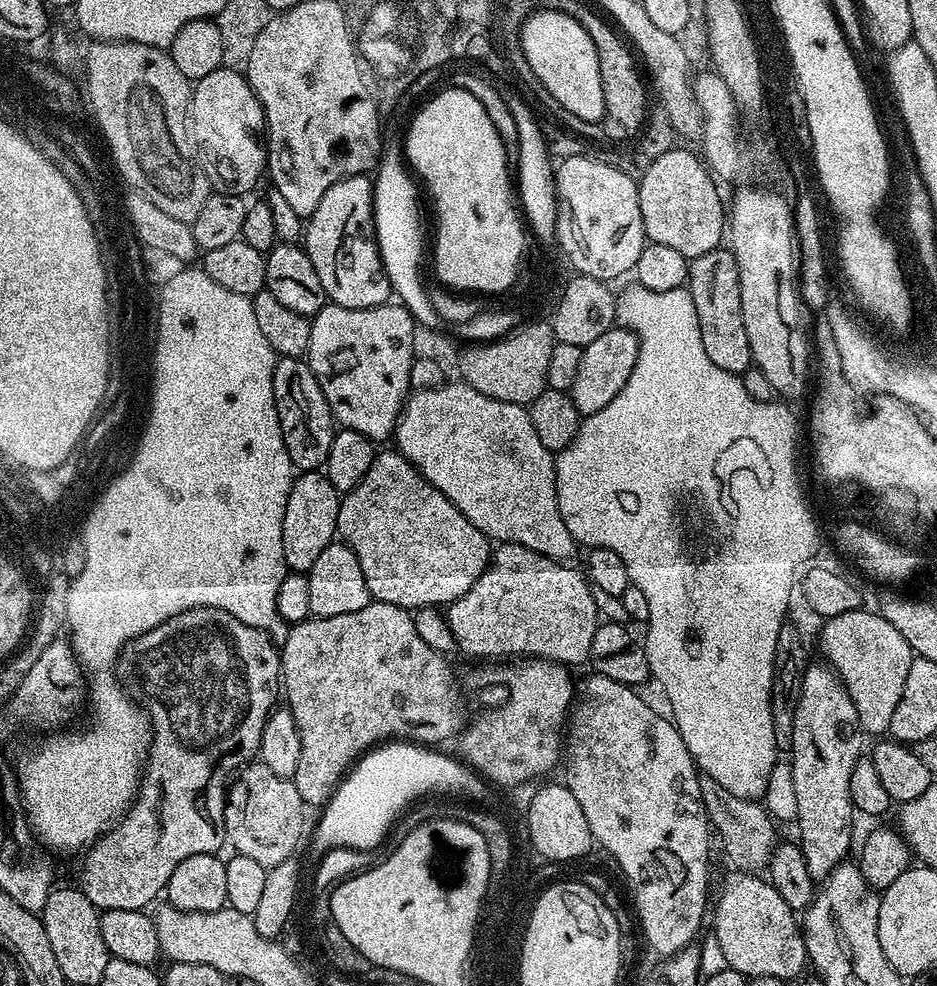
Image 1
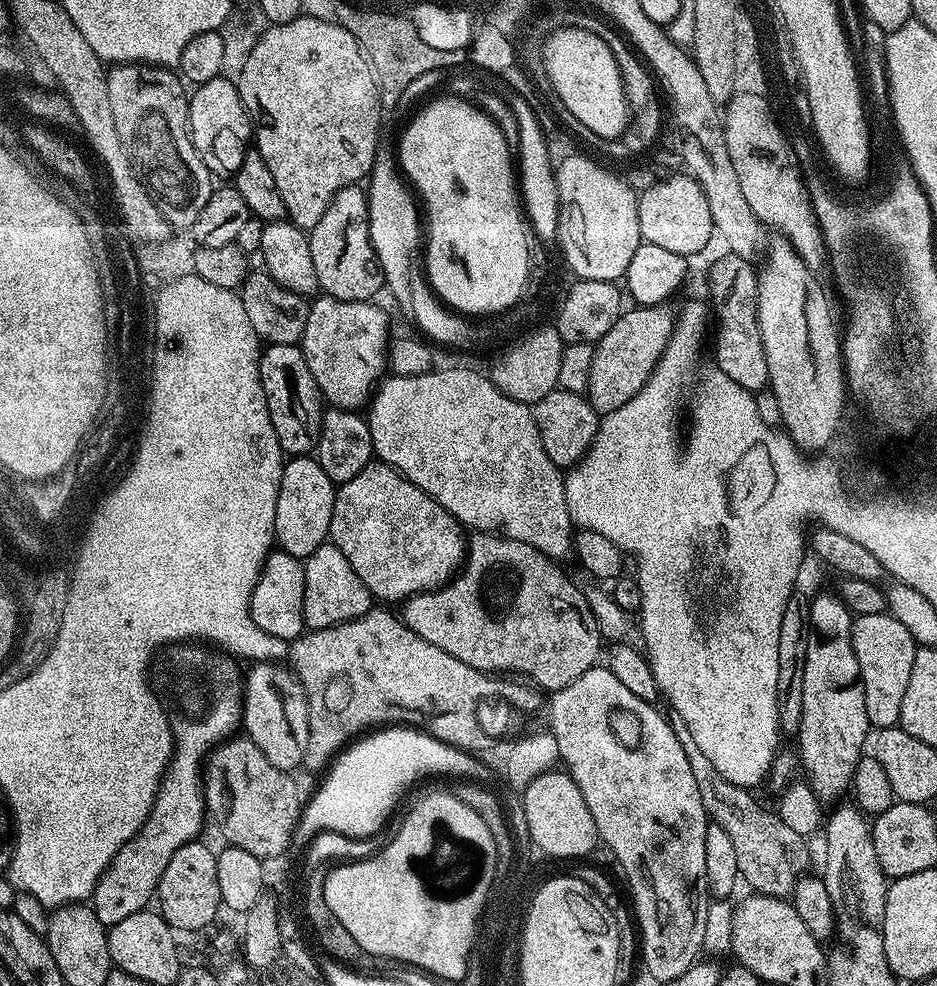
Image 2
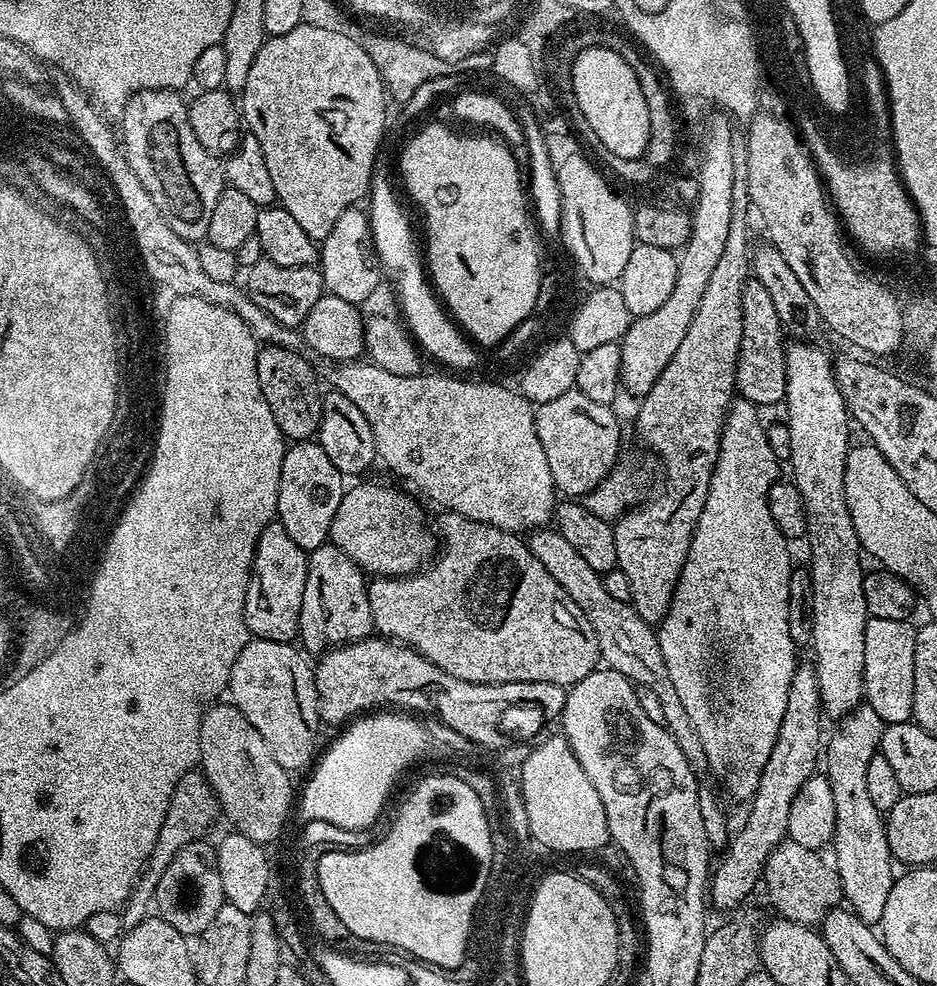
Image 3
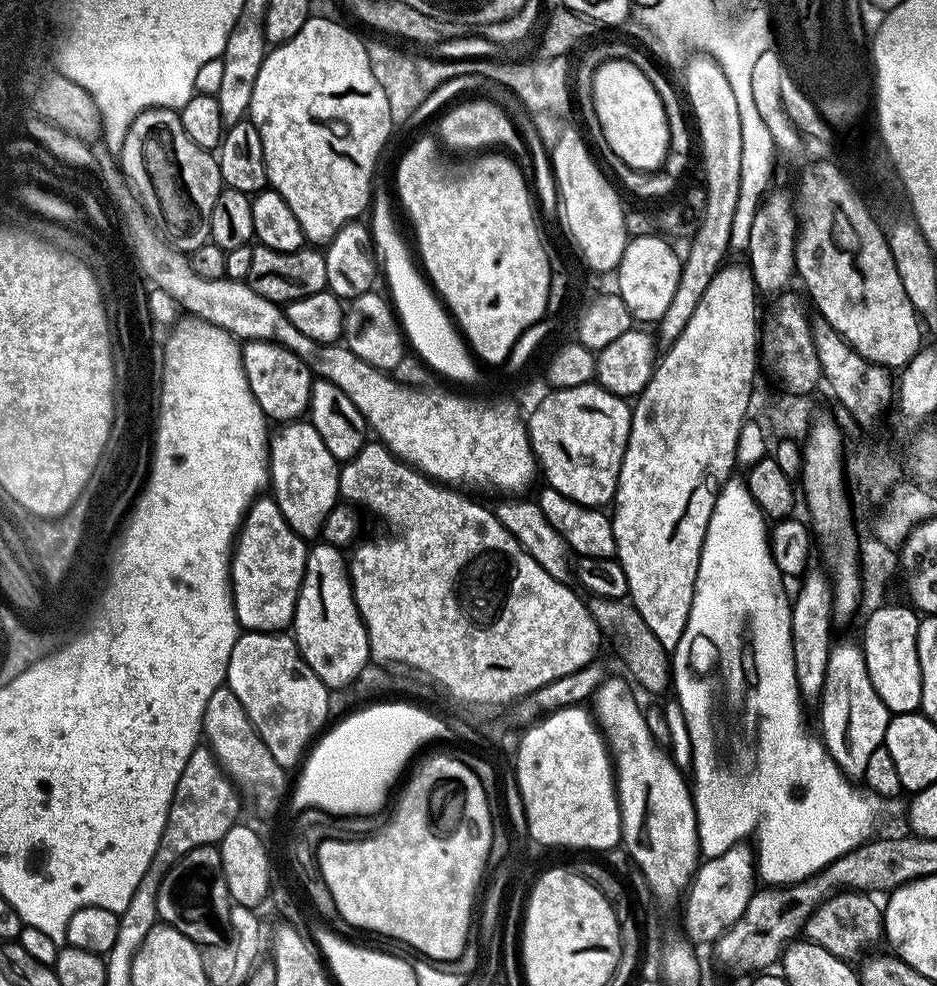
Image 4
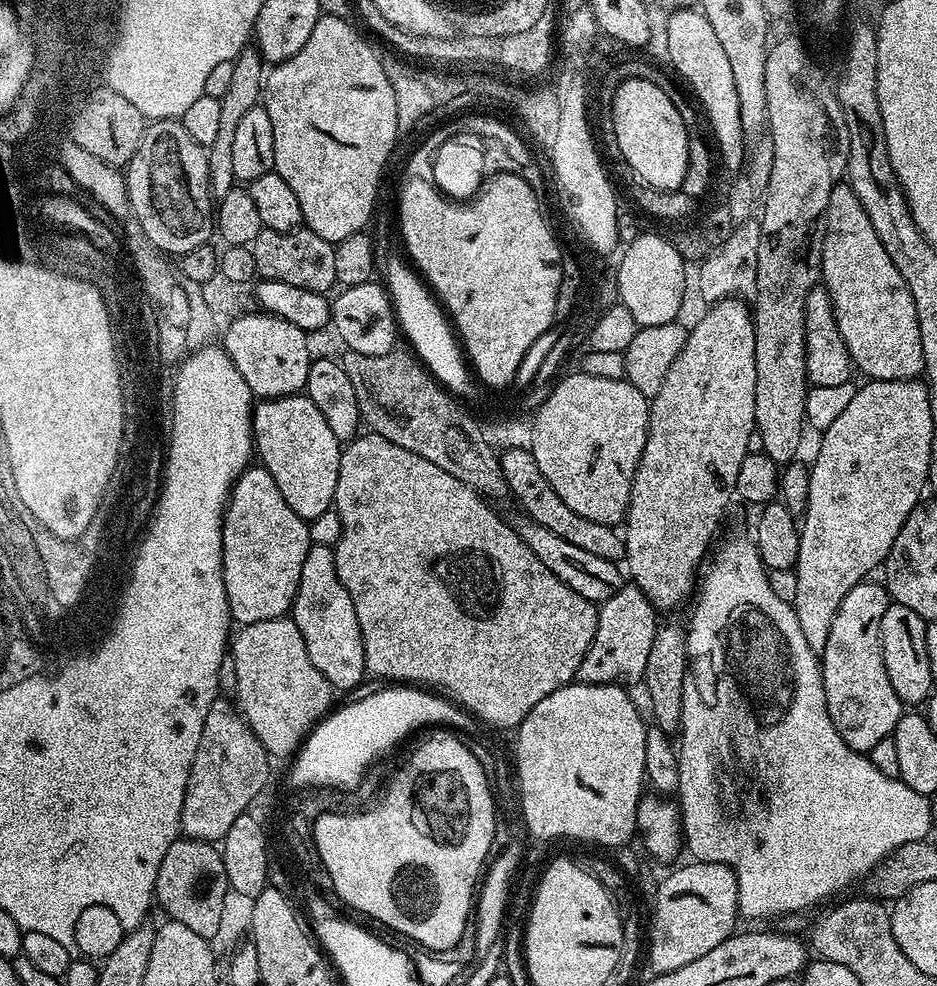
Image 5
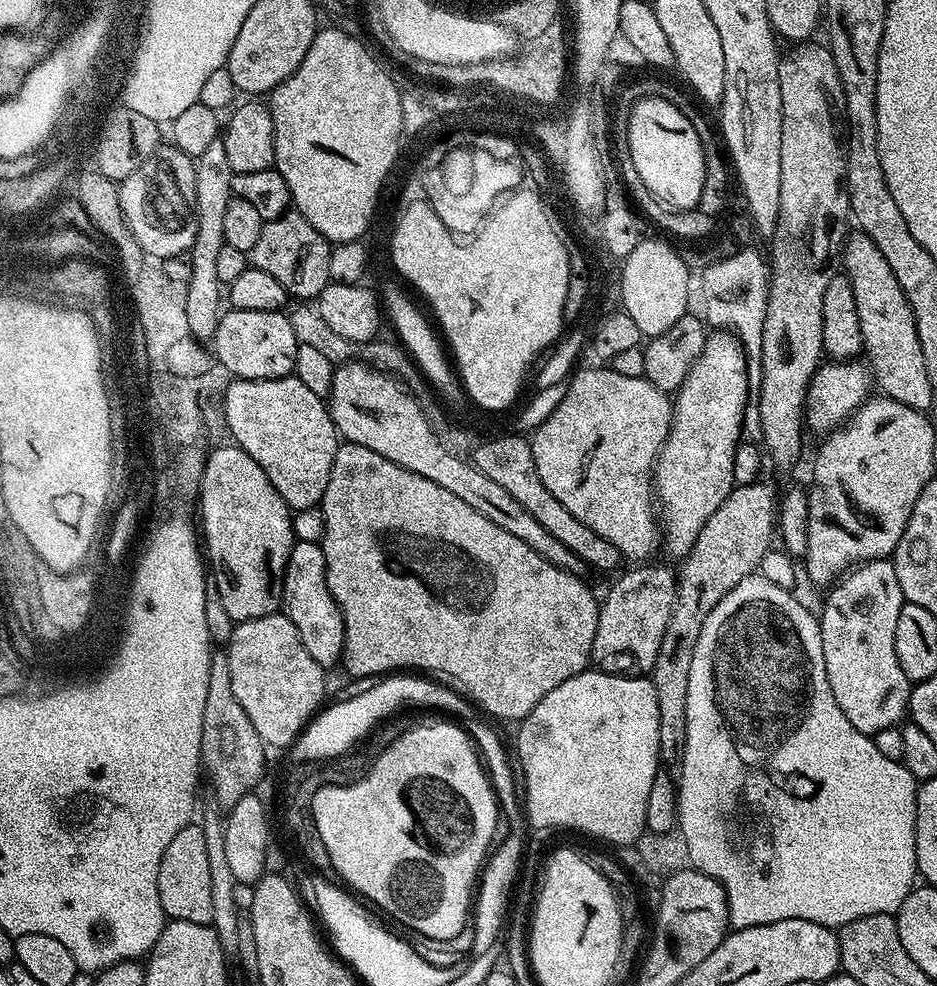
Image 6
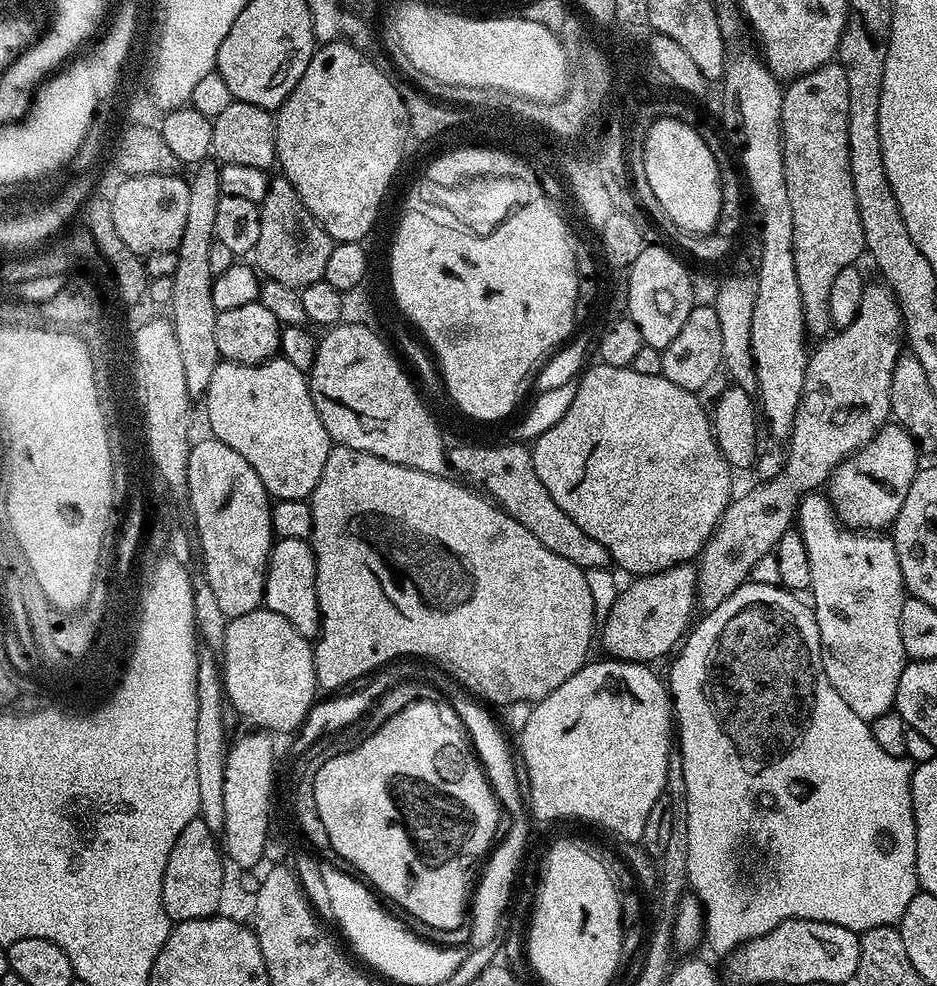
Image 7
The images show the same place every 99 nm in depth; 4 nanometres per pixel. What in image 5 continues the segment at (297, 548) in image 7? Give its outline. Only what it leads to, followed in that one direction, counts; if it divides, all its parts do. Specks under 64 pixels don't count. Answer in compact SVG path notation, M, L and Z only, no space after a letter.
M312 544L306 554L306 560L302 562L302 574L298 582L298 590L296 597L292 603L292 610L290 618L298 626L298 630L302 634L302 642L306 642L306 654L310 654L310 662L314 662L314 666L318 670L318 674L322 674L322 678L326 678L326 682L334 690L340 688L356 688L360 684L360 679L366 676L366 669L364 666L364 651L362 650L362 632L358 626L358 614L354 614L354 602L350 602L350 594L346 594L346 586L342 586L342 582L338 578L338 570L336 569L336 553L332 548L327 548L321 544Z

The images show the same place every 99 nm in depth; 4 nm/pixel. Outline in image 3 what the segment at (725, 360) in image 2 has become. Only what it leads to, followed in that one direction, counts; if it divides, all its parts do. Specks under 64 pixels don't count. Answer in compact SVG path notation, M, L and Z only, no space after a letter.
M754 278L744 284L742 290L742 342L736 363L736 392L743 399L757 406L779 405L786 390L786 362L784 361L785 325L780 323L774 298L770 298L766 286Z

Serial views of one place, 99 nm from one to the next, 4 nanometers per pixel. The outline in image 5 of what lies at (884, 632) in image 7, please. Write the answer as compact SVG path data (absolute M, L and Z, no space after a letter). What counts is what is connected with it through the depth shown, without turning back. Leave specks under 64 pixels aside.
M862 582L842 598L842 606L838 606L838 614L834 614L834 623L830 625L830 638L826 638L826 646L820 656L820 673L824 679L826 690L826 706L830 710L830 718L842 734L846 746L855 752L867 754L871 748L878 746L882 738L891 736L904 715L905 705L898 698L894 686L890 682L890 674L886 674L886 662L882 658L882 638L880 623L882 614L886 614L890 597L883 583L868 584Z

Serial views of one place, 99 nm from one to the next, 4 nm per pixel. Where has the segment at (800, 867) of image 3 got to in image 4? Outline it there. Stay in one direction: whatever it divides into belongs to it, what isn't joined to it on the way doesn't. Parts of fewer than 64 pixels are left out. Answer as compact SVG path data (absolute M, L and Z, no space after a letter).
M837 892L808 919L803 935L814 941L822 950L830 950L838 958L852 962L855 956L871 953L876 943L884 936L884 913L881 905L875 904L871 895L862 892Z

